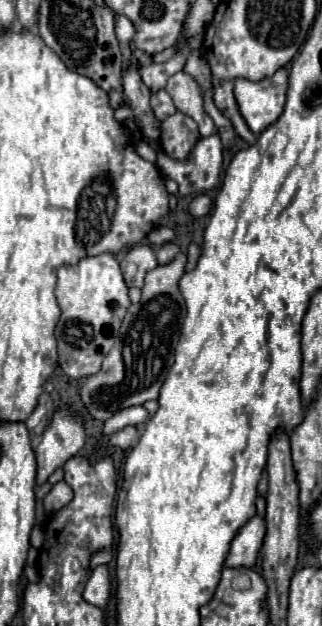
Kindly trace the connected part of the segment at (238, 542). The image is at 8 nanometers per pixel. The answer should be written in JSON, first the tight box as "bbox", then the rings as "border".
{"bbox":[226,516,266,568],"border":[[[262,516],[250,518],[234,536],[230,542],[230,552],[226,556],[226,566],[228,568],[252,568],[258,560],[262,542],[266,534],[266,522]]]}

